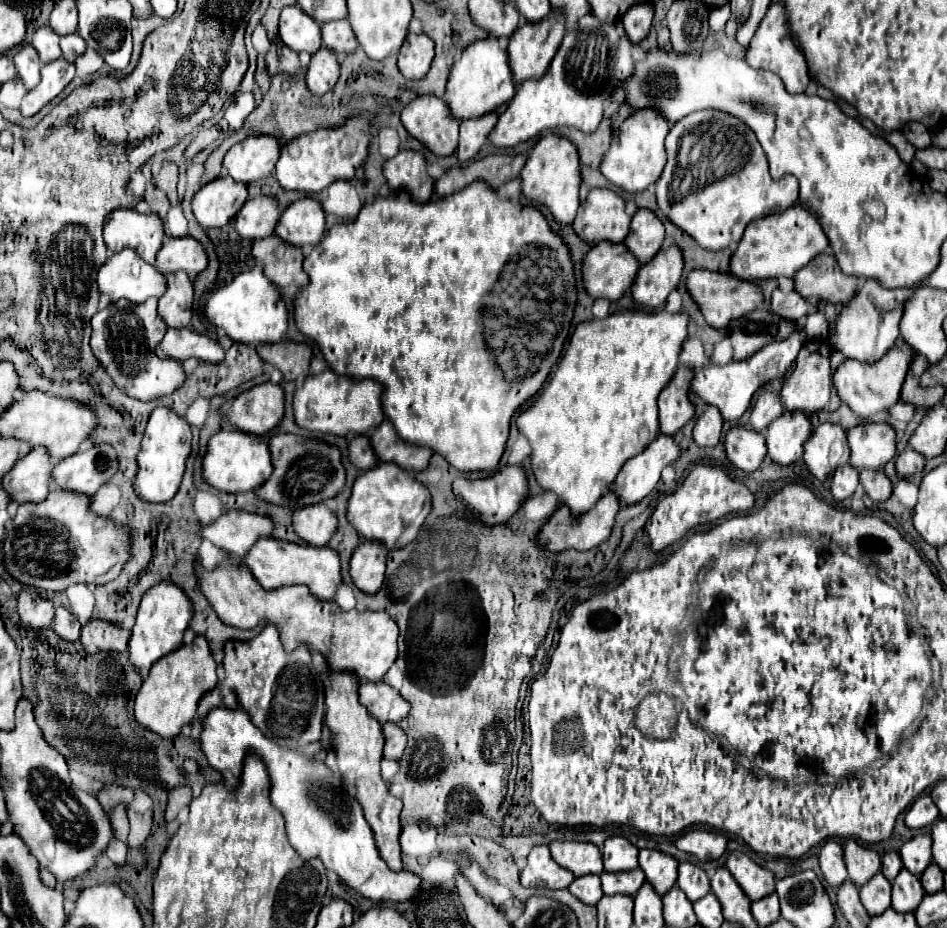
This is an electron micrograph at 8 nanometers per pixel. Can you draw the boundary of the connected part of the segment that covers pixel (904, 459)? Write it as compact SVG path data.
M905 448L897 462L895 462L895 468L897 468L897 474L903 476L903 478L915 478L923 472L923 466L925 466L925 458L923 454L919 454L917 450L911 450L911 448Z

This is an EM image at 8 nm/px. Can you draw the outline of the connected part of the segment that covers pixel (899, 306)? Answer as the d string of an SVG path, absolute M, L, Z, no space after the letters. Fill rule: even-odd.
M863 280L853 302L845 304L843 312L835 320L835 348L847 358L855 358L861 362L879 360L887 348L895 344L899 338L899 322L903 316L905 302L917 292L917 288L883 288L877 280Z

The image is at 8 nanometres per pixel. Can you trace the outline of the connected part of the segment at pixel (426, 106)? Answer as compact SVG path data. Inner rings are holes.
M433 94L411 100L403 112L401 122L407 132L425 142L435 154L449 156L459 142L459 122L451 116L451 108L443 98Z

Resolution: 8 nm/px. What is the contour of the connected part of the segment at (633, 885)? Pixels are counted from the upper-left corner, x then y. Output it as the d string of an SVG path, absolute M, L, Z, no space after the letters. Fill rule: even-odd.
M637 868L637 870L627 870L627 872L615 872L615 874L607 874L603 872L601 874L601 884L603 884L603 894L629 894L633 896L641 884L645 882L645 876L643 876L643 870Z

